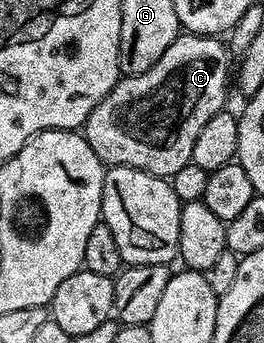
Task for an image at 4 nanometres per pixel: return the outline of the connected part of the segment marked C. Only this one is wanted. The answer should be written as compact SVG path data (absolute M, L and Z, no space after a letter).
M182 32L171 48L167 48L167 52L163 52L163 56L159 56L151 68L147 68L147 72L122 77L85 121L83 133L95 156L99 156L106 167L130 166L166 180L172 179L179 168L191 162L195 139L203 129L203 124L207 124L211 116L227 106L225 93L229 90L231 70L229 74L229 54L221 41L217 36Z

